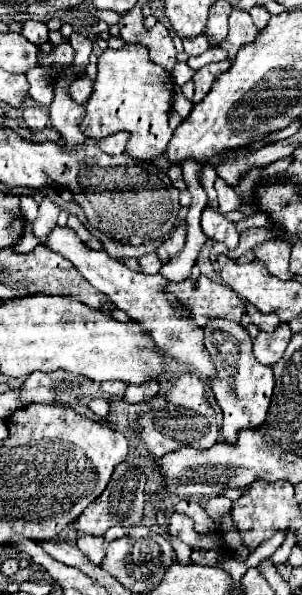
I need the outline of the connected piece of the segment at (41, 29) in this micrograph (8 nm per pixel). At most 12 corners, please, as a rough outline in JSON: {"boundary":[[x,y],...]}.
{"boundary":[[26,21],[22,35],[34,45],[50,41],[42,21]]}

